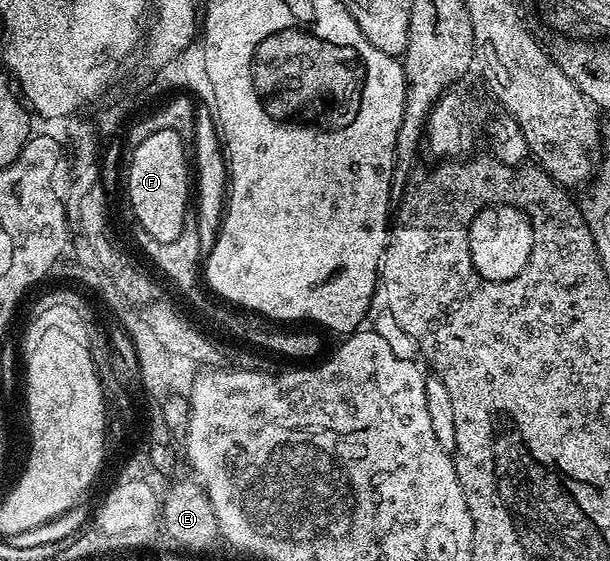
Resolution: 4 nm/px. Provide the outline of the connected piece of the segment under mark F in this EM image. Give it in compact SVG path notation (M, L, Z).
M157 131L130 150L131 162L127 165L127 197L131 200L131 209L135 212L137 225L144 228L153 239L163 243L172 242L183 231L185 211L189 207L189 198L193 193L193 177L189 172L189 149L183 144L177 131Z

